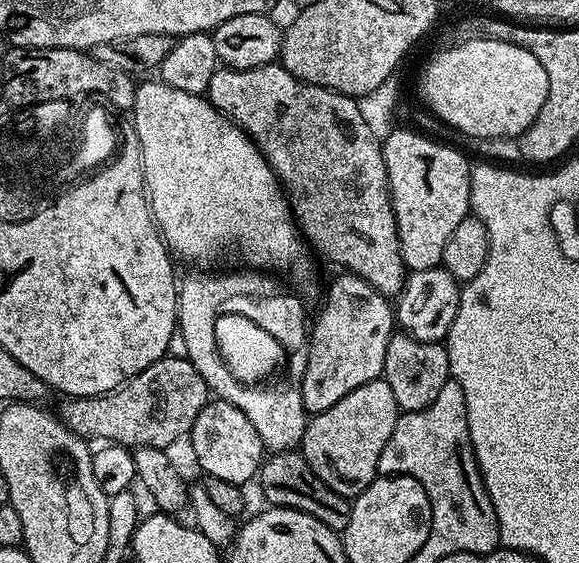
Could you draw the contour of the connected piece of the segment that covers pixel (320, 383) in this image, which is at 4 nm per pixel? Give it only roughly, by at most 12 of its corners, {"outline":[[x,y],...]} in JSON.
{"outline":[[339,276],[305,348],[308,416],[380,378],[388,296]]}

